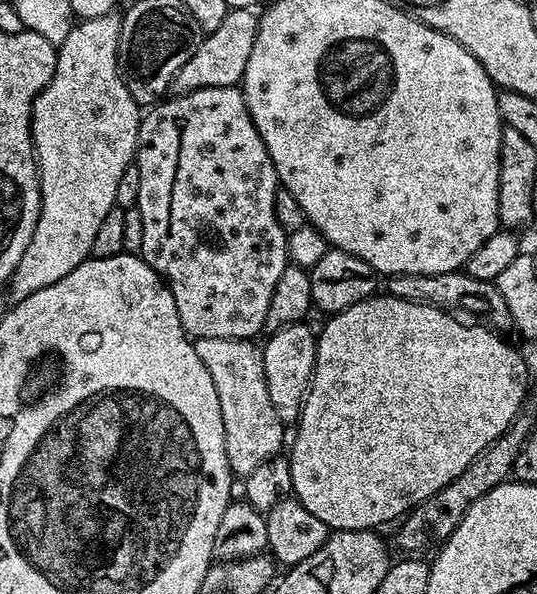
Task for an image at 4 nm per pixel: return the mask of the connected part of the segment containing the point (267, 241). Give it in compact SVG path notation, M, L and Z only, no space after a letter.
M239 86L201 88L188 94L176 94L150 107L142 115L139 123L139 146L135 150L134 165L138 166L141 176L141 192L137 208L141 212L141 225L145 227L141 257L167 283L169 292L173 292L173 304L177 304L177 316L181 316L181 324L185 333L192 339L208 338L209 336L254 339L255 334L264 333L269 304L273 300L273 288L277 288L277 280L289 264L287 231L281 228L281 224L277 224L277 212L273 212L273 200L281 188L279 177L273 160L269 160L265 140L261 140L261 136L249 116L249 108L245 104L242 89Z

